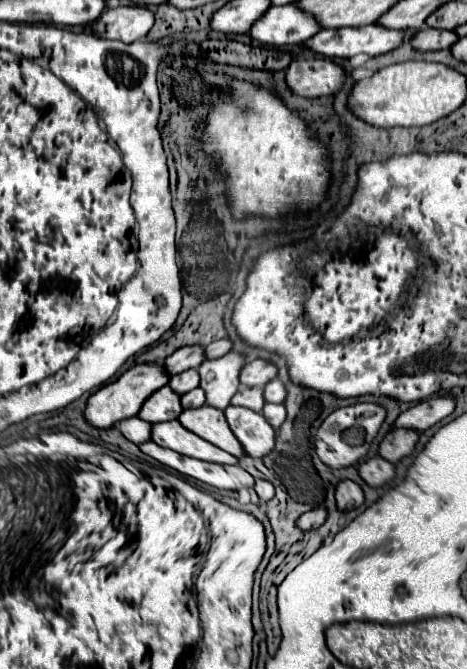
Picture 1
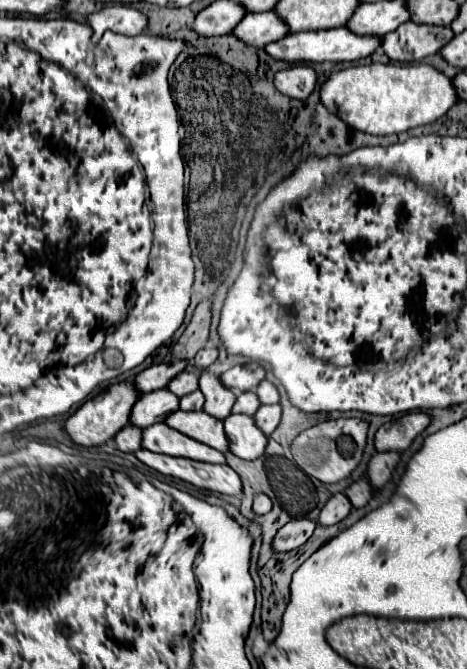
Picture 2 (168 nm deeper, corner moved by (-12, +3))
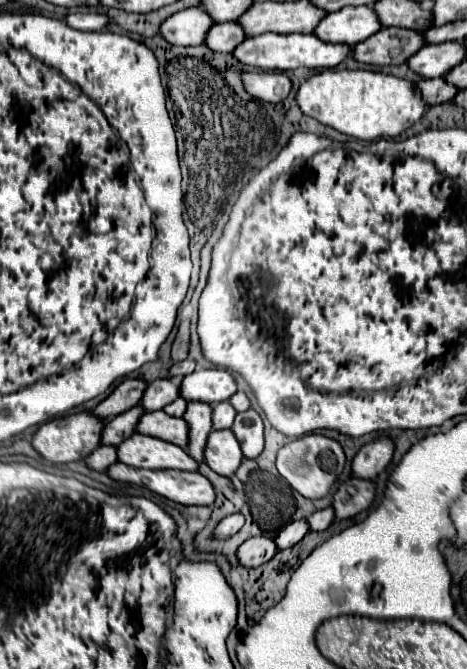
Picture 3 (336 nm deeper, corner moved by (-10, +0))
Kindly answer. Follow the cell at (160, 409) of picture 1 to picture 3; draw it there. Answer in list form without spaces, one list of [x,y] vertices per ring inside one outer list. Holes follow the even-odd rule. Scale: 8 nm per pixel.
[[[134,406],[134,408],[130,408],[128,412],[118,414],[118,416],[114,416],[112,420],[108,420],[108,422],[106,422],[106,428],[104,428],[104,432],[102,432],[102,444],[112,444],[112,446],[122,444],[122,440],[130,438],[130,436],[136,432],[138,420],[140,420],[144,414],[146,414],[146,412],[142,412],[142,408]]]

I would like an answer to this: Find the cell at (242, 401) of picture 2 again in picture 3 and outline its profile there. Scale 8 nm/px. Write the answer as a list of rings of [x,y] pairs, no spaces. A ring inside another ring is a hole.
[[[230,400],[220,402],[218,406],[214,406],[214,428],[222,430],[222,428],[230,428],[230,424],[234,422],[236,416],[236,408],[230,404]]]

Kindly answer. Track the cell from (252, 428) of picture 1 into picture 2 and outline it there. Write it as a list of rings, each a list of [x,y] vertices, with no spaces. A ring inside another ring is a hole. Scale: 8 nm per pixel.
[[[228,415],[224,419],[224,433],[228,437],[230,453],[244,461],[262,457],[268,443],[268,437],[264,437],[264,433],[252,425],[252,417],[244,415]]]

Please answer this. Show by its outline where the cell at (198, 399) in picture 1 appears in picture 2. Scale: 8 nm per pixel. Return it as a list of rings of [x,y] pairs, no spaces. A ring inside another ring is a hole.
[[[200,391],[190,393],[188,397],[180,399],[180,409],[182,411],[200,411],[202,405],[204,405],[204,395]]]

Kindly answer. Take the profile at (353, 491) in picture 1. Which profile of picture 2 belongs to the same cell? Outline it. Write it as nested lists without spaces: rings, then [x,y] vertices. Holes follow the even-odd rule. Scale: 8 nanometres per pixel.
[[[344,493],[332,495],[332,497],[328,499],[328,503],[320,509],[320,515],[318,515],[316,523],[318,523],[318,525],[336,525],[336,523],[340,523],[350,511],[352,511],[352,505],[350,505],[350,501],[346,499]]]

